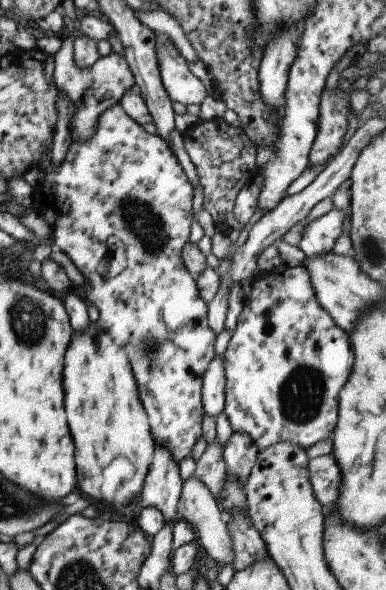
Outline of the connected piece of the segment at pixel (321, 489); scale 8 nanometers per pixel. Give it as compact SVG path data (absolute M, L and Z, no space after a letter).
M333 453L320 455L309 460L309 483L314 499L329 507L339 495L339 465Z

